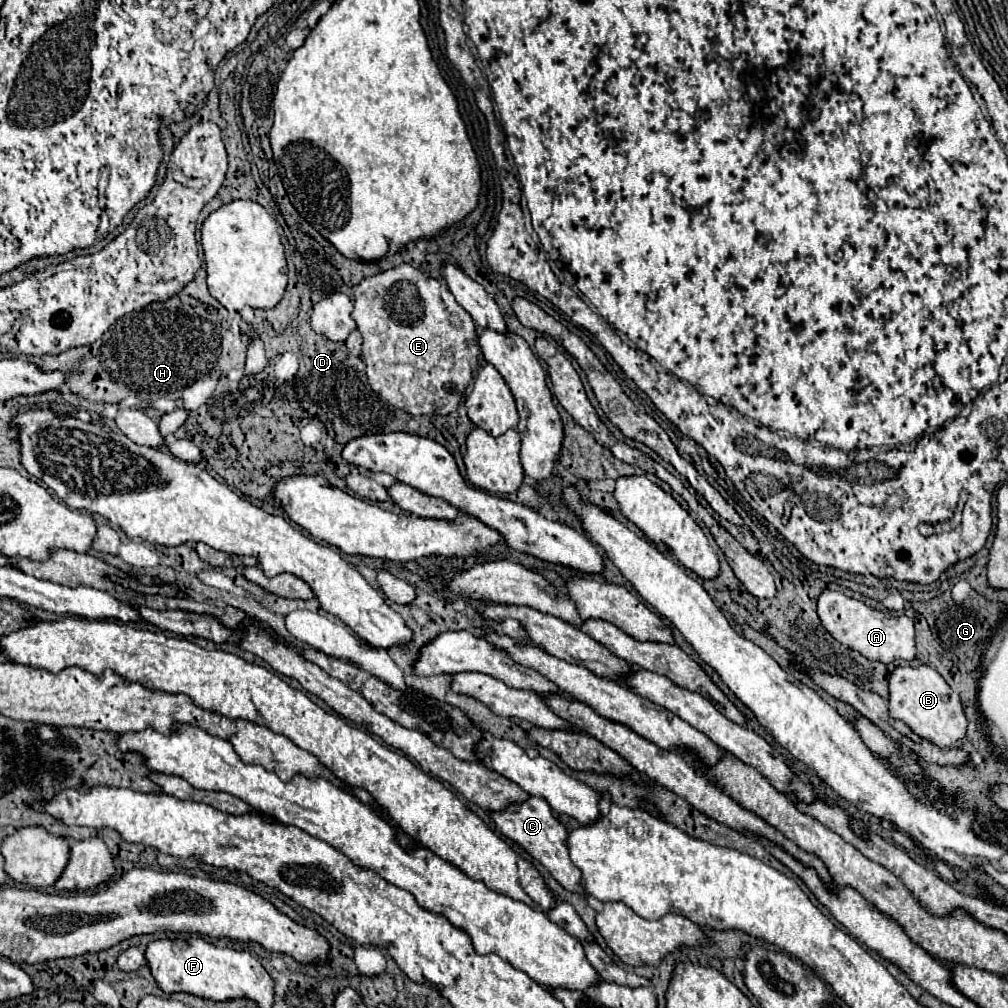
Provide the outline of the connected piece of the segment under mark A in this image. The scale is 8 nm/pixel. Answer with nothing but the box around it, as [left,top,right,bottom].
[818,589,916,663]

